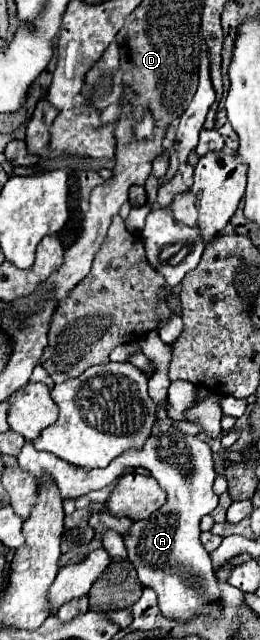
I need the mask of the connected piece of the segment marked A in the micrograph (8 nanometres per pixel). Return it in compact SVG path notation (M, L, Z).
M158 419L152 427L152 435L142 449L128 449L106 469L92 469L90 473L82 471L80 467L74 467L50 453L36 451L32 441L26 441L24 449L20 451L18 465L22 469L28 469L36 479L50 475L64 499L76 499L80 495L88 495L90 491L102 489L114 483L132 467L146 467L158 479L160 487L168 493L168 501L150 519L132 523L132 529L122 535L128 549L128 559L136 567L142 585L158 593L158 605L164 617L186 623L198 615L210 615L214 619L222 615L222 607L218 603L218 579L212 569L210 553L200 543L200 519L212 513L218 505L218 495L212 491L216 477L212 451L200 437L182 433L170 419Z

